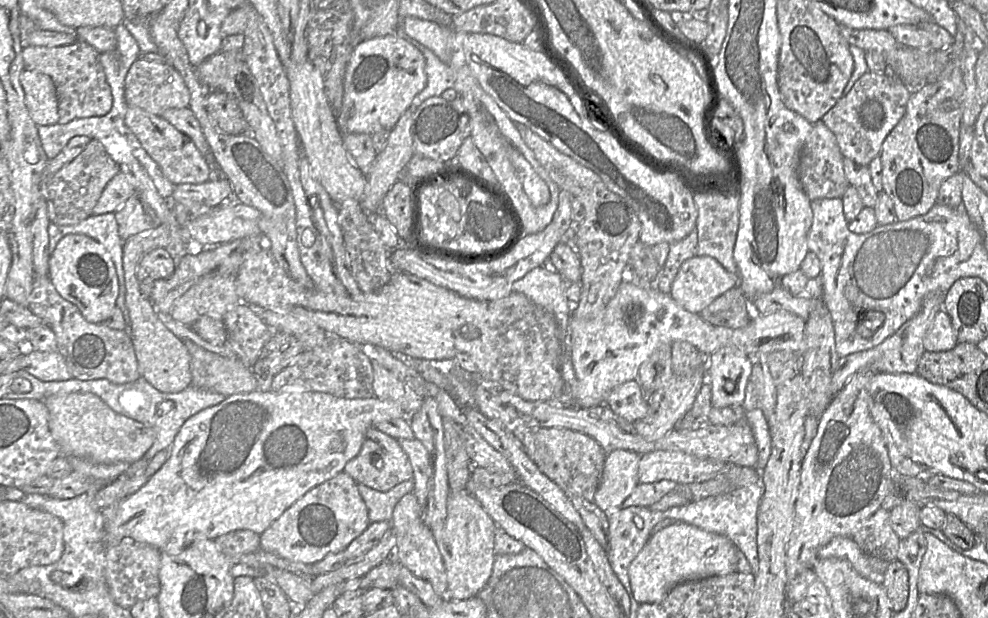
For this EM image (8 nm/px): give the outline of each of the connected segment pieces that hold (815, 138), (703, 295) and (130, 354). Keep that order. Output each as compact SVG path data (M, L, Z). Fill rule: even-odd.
M821 120L811 125L812 130L801 150L797 167L801 187L810 201L841 198L850 184L844 173L844 157L836 137Z
M694 255L681 265L669 295L686 311L700 314L739 282L739 274L728 272L714 258Z
M35 274L26 308L53 330L57 342L56 351L65 358L73 379L82 381L104 379L113 384L124 385L141 378L128 331L111 329L103 324L86 321L77 306L57 292L48 277Z

